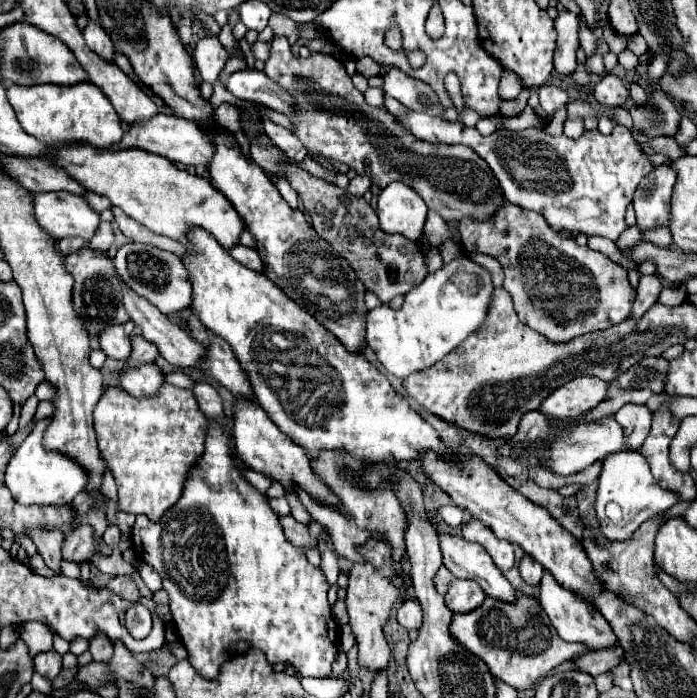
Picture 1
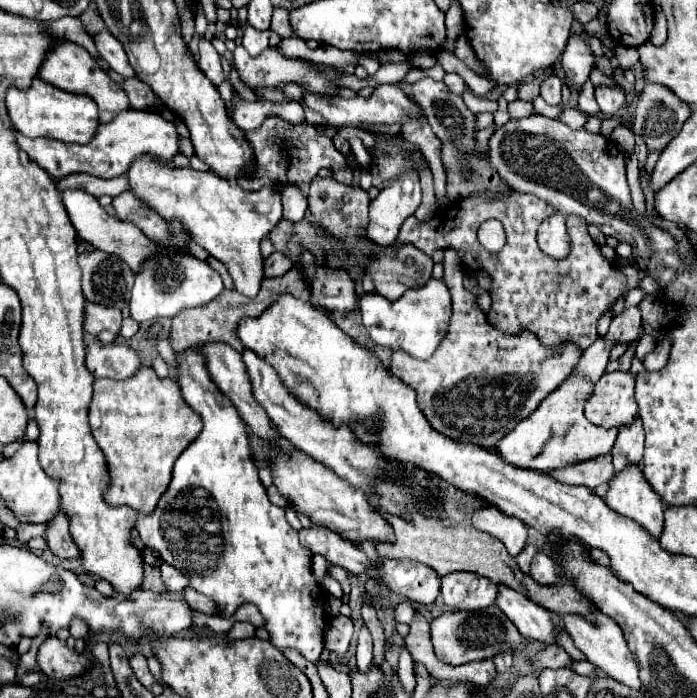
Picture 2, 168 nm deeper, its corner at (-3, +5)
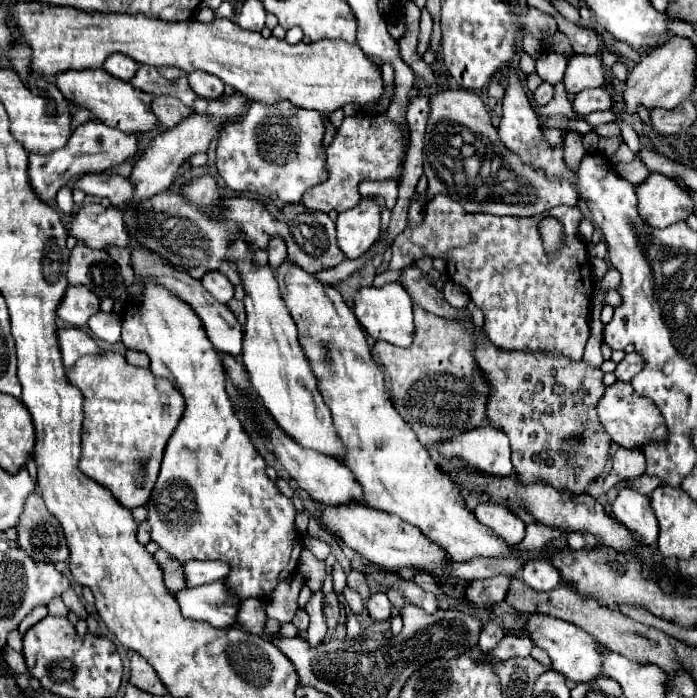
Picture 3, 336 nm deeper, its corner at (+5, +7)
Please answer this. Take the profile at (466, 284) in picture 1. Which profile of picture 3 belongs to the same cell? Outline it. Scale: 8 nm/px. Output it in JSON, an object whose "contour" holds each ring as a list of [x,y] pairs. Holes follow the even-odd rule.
{"contour":[[[398,282],[386,284],[382,288],[374,288],[374,286],[360,288],[354,294],[354,314],[358,322],[362,324],[362,328],[374,340],[386,340],[400,348],[408,348],[412,344],[412,336],[416,330],[414,328],[414,308],[412,308],[412,302],[408,302],[406,290]]]}

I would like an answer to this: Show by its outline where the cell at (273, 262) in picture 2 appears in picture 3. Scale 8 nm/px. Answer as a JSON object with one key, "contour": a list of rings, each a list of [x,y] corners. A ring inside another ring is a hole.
{"contour":[[[272,238],[268,250],[268,264],[272,270],[276,270],[284,260],[286,260],[286,244],[280,238]]]}

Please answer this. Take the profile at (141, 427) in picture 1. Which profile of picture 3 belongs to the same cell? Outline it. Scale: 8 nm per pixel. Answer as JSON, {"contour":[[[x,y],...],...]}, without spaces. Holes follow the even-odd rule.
{"contour":[[[104,352],[100,358],[86,356],[78,360],[74,368],[68,370],[68,380],[84,394],[84,428],[82,428],[84,448],[82,448],[80,470],[94,482],[108,488],[116,498],[116,502],[124,504],[124,508],[144,506],[156,484],[164,448],[184,416],[186,404],[184,400],[180,400],[180,392],[168,380],[152,376],[148,368],[128,364],[126,358],[116,352]]]}

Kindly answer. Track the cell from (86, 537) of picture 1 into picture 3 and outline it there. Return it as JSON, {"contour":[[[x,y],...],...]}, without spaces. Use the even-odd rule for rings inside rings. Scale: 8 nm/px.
{"contour":[[[32,494],[20,516],[18,544],[26,554],[38,562],[64,564],[68,560],[68,546],[62,534],[58,520],[46,510],[44,500],[38,494]]]}

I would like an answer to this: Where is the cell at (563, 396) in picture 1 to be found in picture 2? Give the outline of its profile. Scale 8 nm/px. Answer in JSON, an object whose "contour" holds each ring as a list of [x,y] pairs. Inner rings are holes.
{"contour":[[[606,372],[592,398],[586,402],[586,418],[602,428],[630,426],[638,418],[632,372]]]}

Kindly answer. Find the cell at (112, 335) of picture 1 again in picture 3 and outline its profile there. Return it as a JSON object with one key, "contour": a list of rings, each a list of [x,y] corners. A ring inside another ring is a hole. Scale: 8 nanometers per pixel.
{"contour":[[[68,286],[64,300],[58,308],[58,316],[74,328],[86,326],[90,316],[100,312],[100,298],[84,286]]]}

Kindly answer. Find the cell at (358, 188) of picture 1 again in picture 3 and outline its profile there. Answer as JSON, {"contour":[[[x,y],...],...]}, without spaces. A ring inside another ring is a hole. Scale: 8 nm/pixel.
{"contour":[[[288,100],[276,102],[276,104],[262,104],[262,102],[250,102],[246,114],[242,120],[236,122],[226,122],[220,130],[218,138],[218,150],[216,150],[216,166],[220,176],[224,178],[226,186],[232,188],[234,192],[252,192],[260,196],[272,196],[276,194],[280,202],[286,204],[296,204],[300,202],[302,194],[316,186],[322,184],[322,180],[328,180],[328,170],[324,164],[324,144],[320,138],[324,136],[324,118],[320,112],[312,112],[306,108],[298,108]]]}

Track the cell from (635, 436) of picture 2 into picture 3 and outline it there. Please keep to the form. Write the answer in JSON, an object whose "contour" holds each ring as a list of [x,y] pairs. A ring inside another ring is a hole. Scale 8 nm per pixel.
{"contour":[[[618,448],[612,454],[612,470],[604,478],[604,492],[614,488],[618,482],[644,474],[644,454],[640,448]]]}

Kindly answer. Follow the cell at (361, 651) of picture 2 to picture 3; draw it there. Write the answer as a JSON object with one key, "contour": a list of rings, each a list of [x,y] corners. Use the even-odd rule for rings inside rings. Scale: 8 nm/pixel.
{"contour":[[[344,588],[344,598],[346,598],[346,604],[350,608],[350,612],[354,612],[356,616],[360,616],[364,612],[364,602],[360,598],[360,594],[356,594],[354,590],[350,588]]]}

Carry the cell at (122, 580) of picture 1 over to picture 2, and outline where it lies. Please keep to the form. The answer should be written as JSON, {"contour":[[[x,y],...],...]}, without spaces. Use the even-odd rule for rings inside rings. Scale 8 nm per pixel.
{"contour":[[[144,566],[144,584],[142,590],[152,590],[152,592],[166,592],[166,584],[160,578],[160,568],[158,566]]]}

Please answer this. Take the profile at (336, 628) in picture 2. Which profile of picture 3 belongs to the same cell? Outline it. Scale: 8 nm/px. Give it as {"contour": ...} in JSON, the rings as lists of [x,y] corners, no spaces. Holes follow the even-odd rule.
{"contour":[[[334,592],[328,594],[324,598],[324,612],[326,612],[326,620],[328,620],[328,628],[334,630],[338,626],[338,620],[340,620],[340,602],[336,600]]]}

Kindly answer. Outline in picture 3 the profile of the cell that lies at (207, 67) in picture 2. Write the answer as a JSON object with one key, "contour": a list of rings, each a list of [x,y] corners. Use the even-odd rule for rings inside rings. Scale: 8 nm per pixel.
{"contour":[[[190,72],[188,82],[190,82],[190,88],[198,96],[204,96],[206,100],[212,100],[224,92],[224,82],[218,76],[212,76],[208,72]]]}

